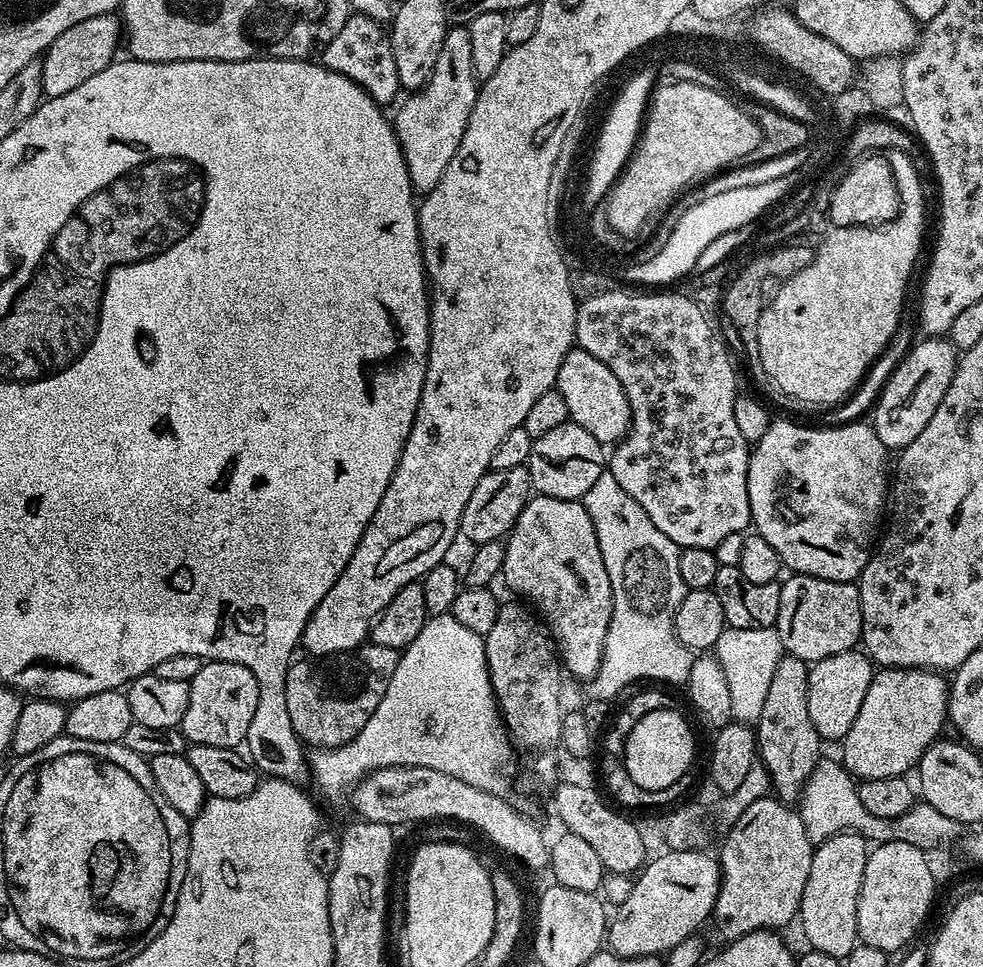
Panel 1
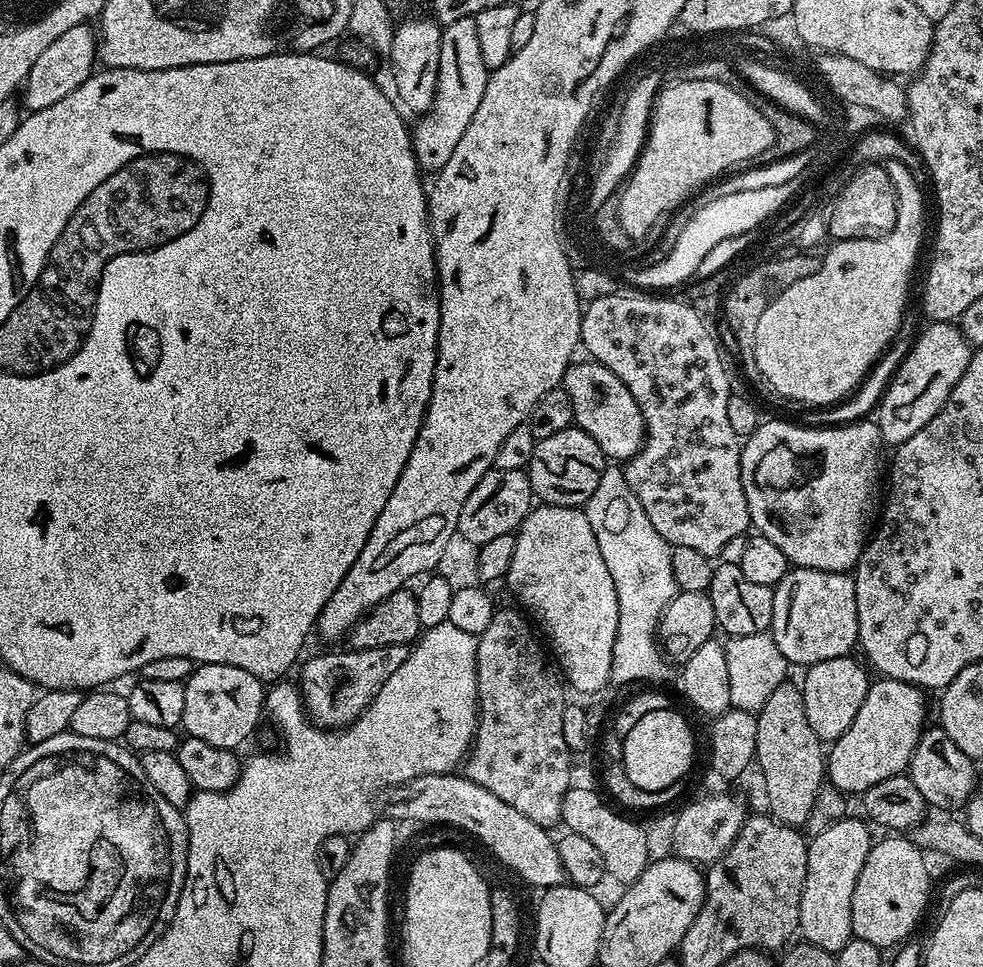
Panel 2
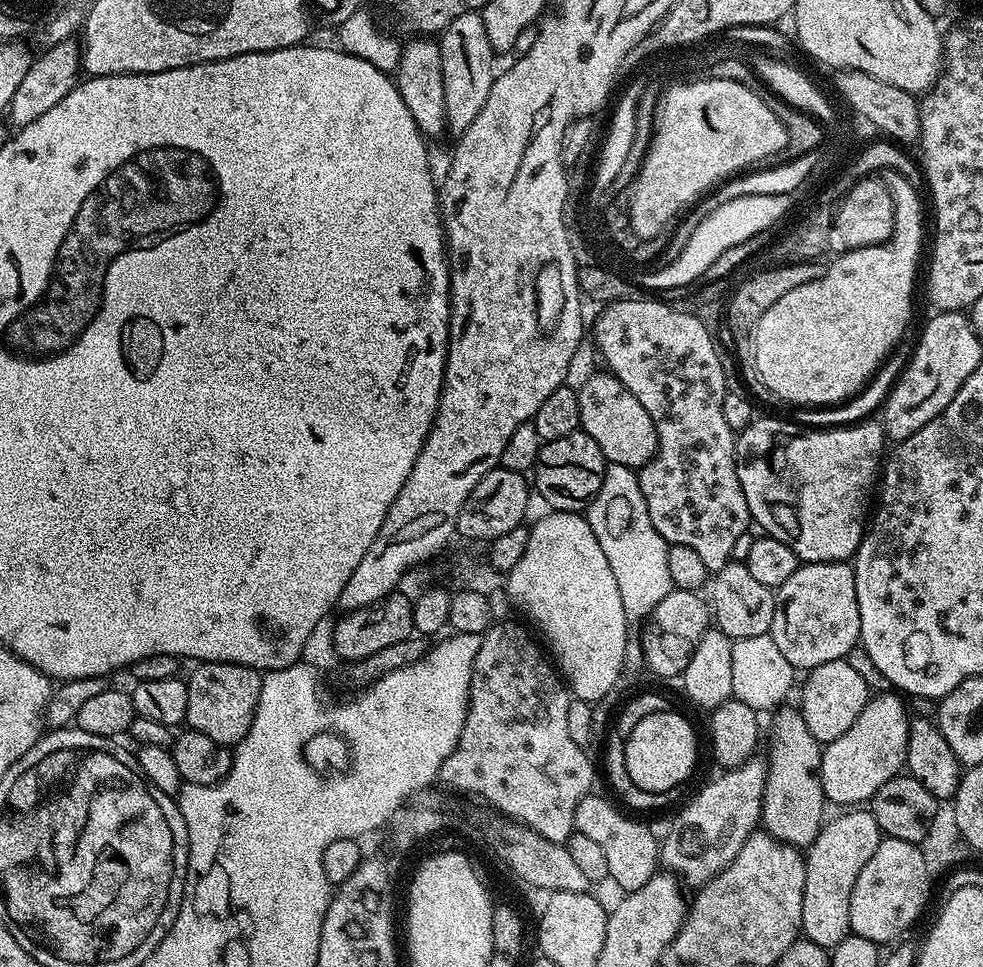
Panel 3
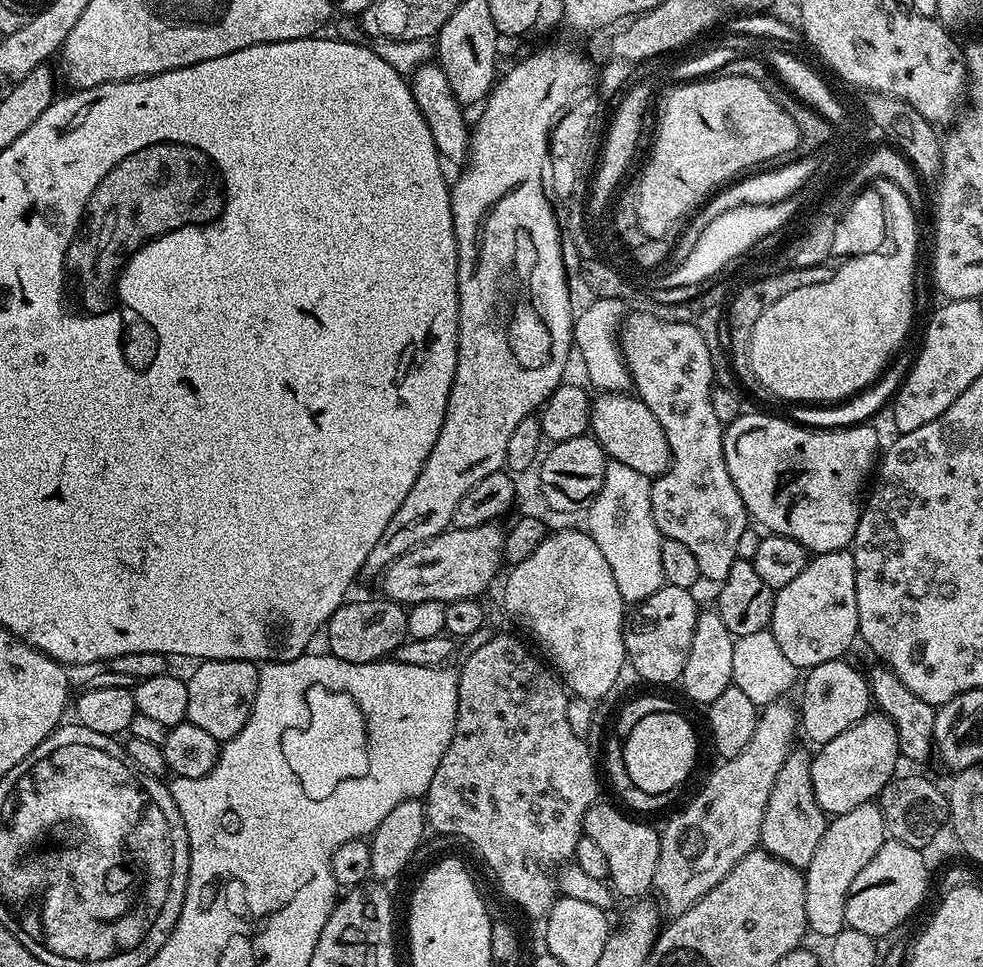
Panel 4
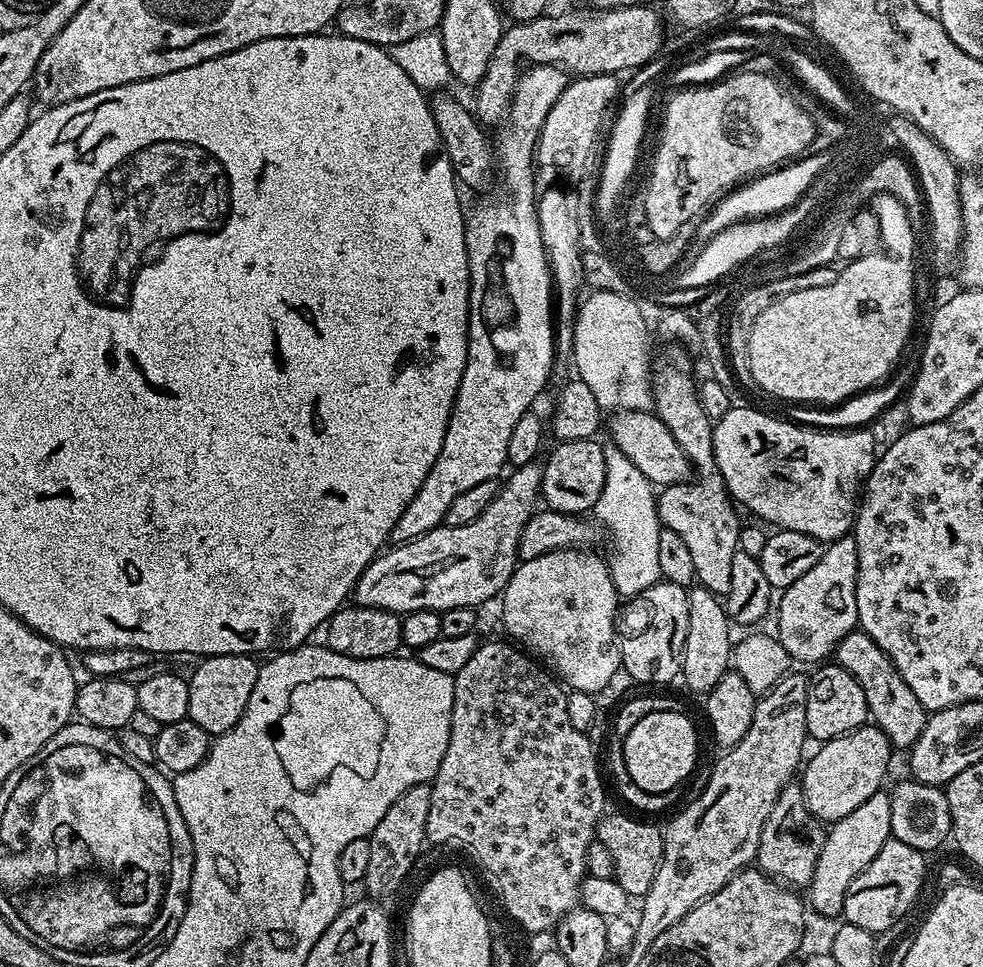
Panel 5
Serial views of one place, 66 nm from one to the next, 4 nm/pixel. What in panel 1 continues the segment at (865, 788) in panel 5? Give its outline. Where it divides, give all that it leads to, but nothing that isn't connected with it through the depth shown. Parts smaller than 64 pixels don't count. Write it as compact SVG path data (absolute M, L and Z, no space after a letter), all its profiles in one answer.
M880 668L873 675L870 686L866 690L866 698L862 698L862 706L858 710L858 718L854 718L854 726L844 735L842 747L844 768L857 781L877 780L891 776L904 776L919 765L922 754L941 735L948 720L948 690L950 684L939 672L927 668Z

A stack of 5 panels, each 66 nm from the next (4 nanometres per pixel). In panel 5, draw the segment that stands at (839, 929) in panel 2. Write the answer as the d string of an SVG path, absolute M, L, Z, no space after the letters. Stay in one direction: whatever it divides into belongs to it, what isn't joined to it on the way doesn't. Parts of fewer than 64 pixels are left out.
M884 790L866 798L866 802L862 802L858 810L850 810L846 818L835 821L827 829L822 854L818 854L818 862L814 866L814 878L806 889L806 900L811 911L818 915L839 917L844 911L850 882L854 882L854 878L858 878L858 874L862 874L862 870L866 870L866 866L878 858L878 850L882 850L891 834L890 795Z

